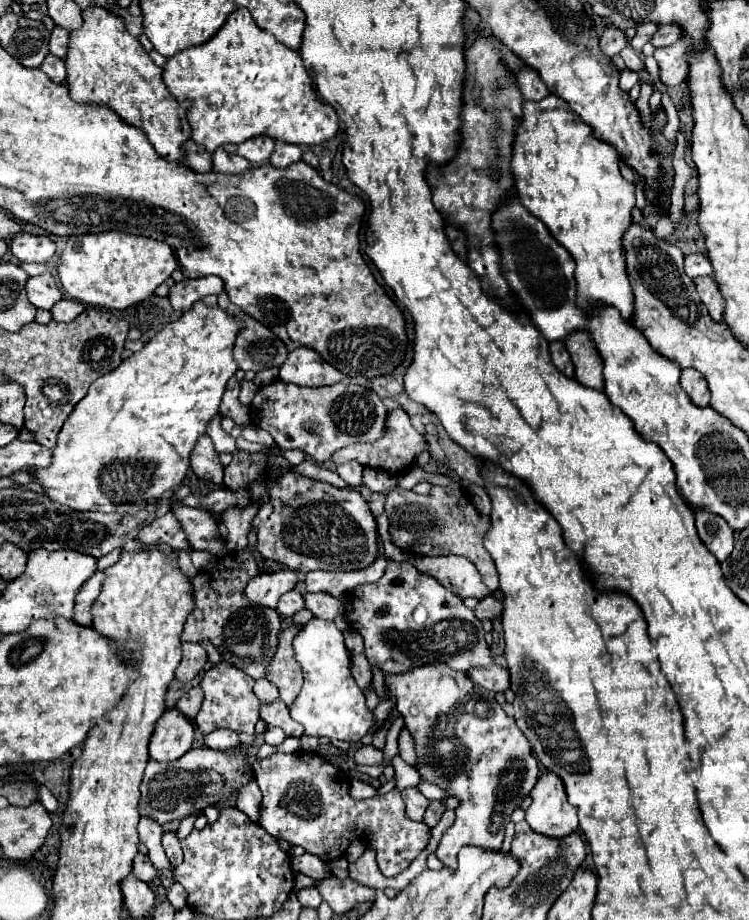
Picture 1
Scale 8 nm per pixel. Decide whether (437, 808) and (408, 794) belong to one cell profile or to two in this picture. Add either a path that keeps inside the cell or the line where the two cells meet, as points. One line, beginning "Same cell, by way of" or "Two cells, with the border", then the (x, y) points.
Two cells, with the border (422, 822), (425, 811), (427, 810), (427, 807), (429, 807), (430, 805), (430, 801)

